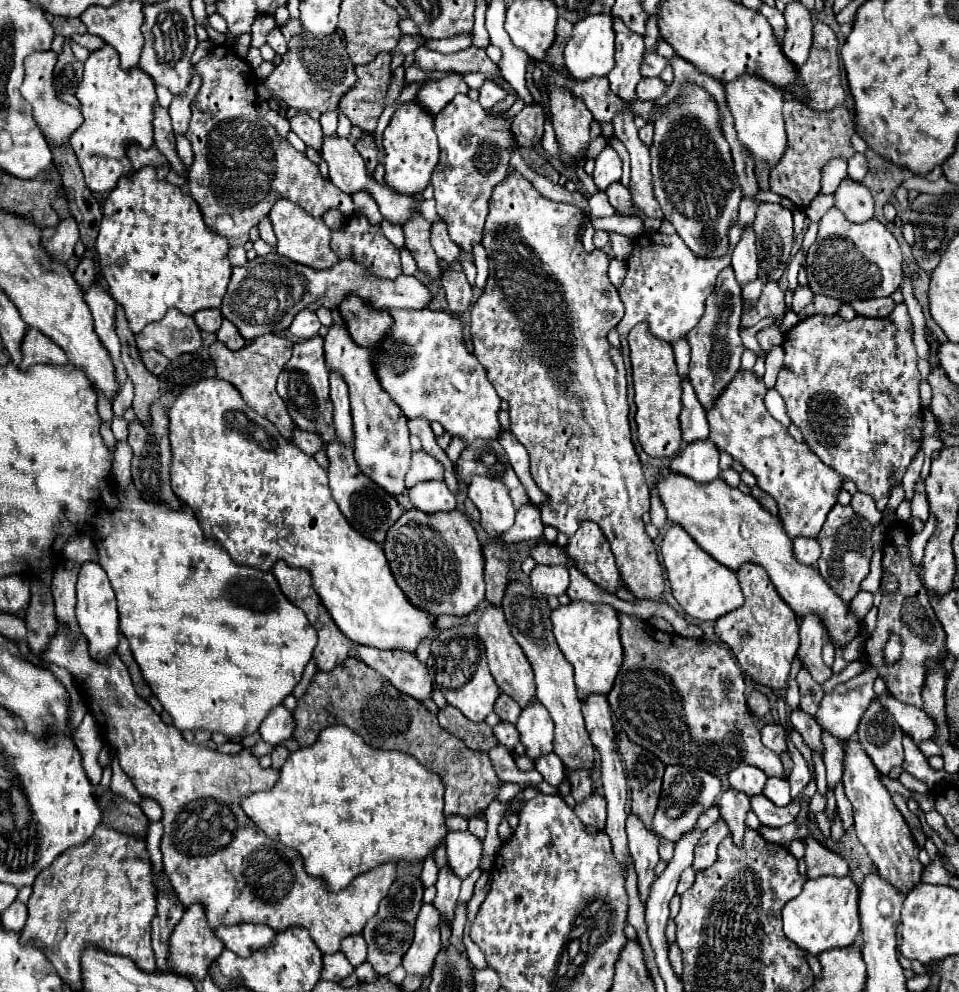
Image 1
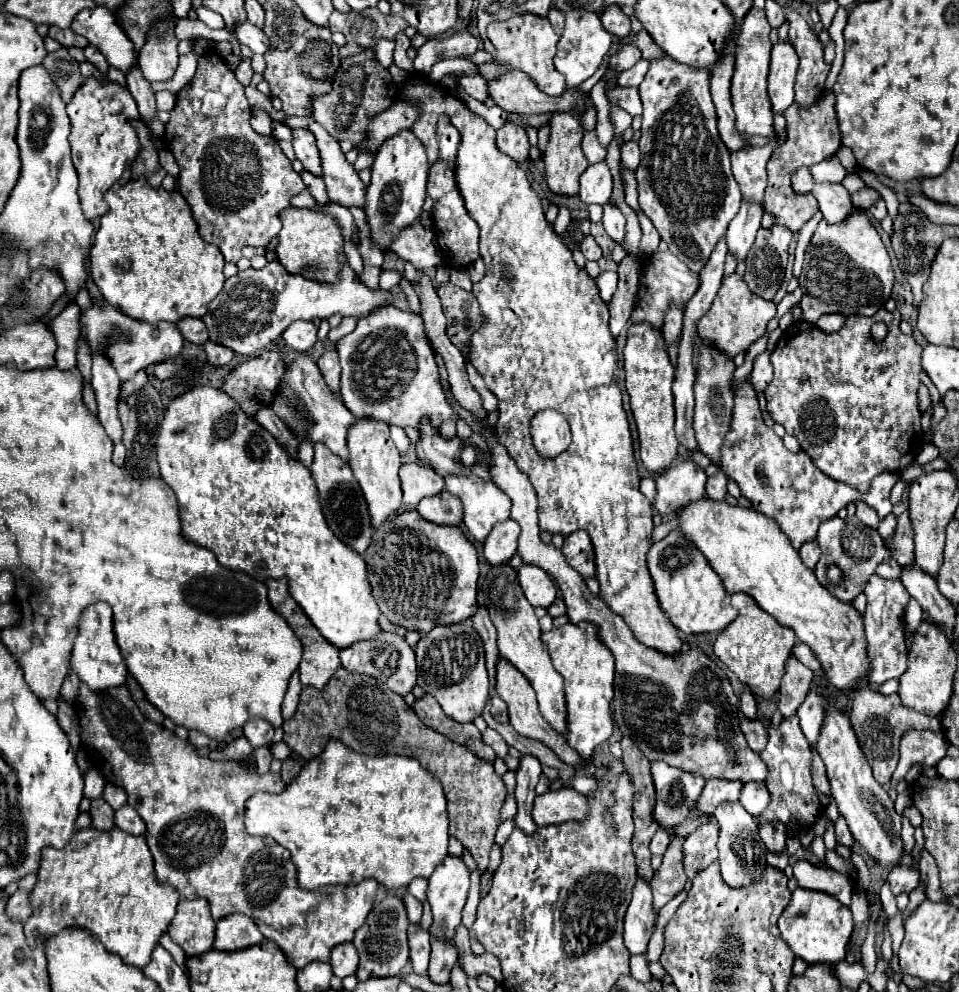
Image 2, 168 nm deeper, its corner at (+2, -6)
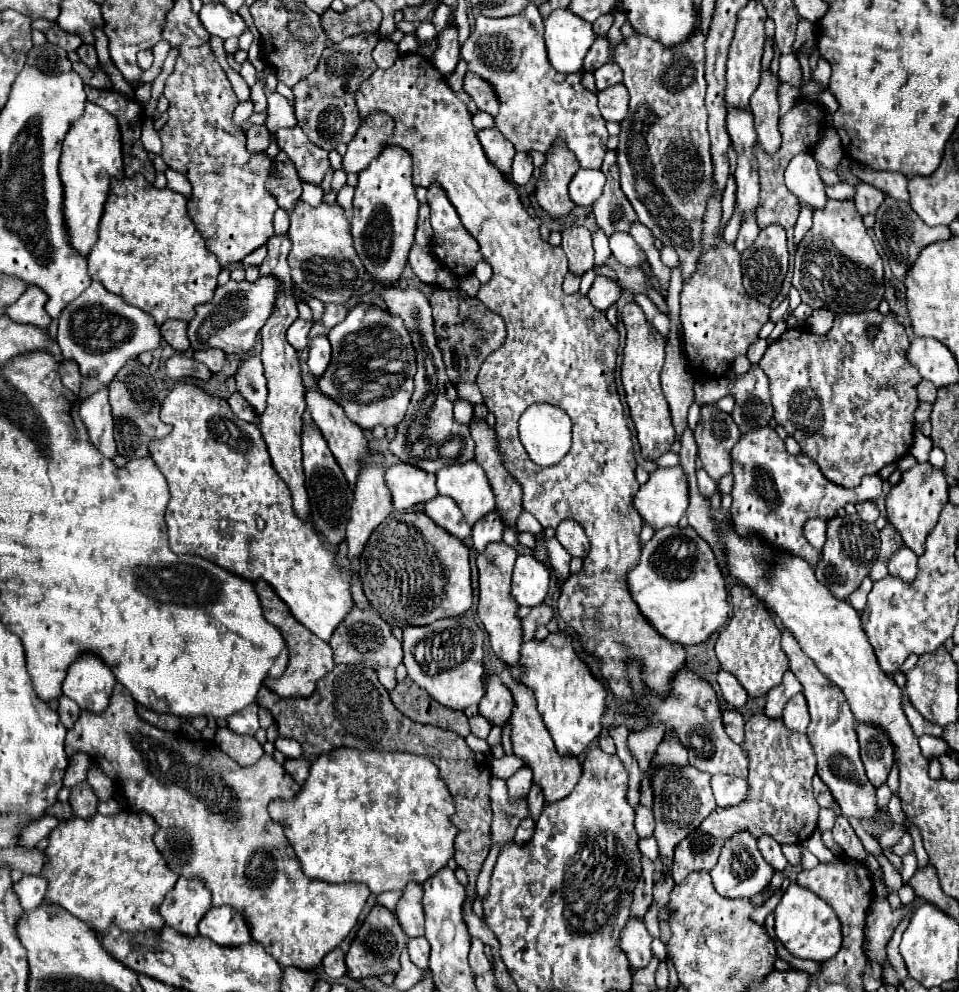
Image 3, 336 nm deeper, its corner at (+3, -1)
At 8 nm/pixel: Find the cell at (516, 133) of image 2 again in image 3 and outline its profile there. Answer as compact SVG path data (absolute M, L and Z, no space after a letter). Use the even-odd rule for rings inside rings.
M492 127L490 129L480 129L478 131L478 141L488 157L488 161L492 165L496 165L500 169L500 173L510 175L510 165L512 165L512 157L514 157L514 147L510 147L510 143L506 143L506 139L502 139L502 135L498 135Z

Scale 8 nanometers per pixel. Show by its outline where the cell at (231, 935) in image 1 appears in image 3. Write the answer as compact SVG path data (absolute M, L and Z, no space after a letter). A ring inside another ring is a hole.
M212 907L198 923L198 935L230 947L250 943L250 929L232 907Z

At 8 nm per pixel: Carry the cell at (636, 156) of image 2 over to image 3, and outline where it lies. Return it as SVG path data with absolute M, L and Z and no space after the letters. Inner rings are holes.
M608 151L602 163L602 173L606 175L604 193L598 201L594 201L592 211L596 217L596 225L610 237L614 231L630 231L630 225L638 221L630 201L620 189L618 183L618 167L616 167L616 151Z

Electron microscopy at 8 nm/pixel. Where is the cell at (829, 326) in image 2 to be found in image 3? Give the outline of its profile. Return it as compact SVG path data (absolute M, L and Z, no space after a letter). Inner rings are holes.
M816 309L804 323L804 327L816 335L824 335L826 331L830 331L832 327L832 321L834 321L834 315L826 309Z

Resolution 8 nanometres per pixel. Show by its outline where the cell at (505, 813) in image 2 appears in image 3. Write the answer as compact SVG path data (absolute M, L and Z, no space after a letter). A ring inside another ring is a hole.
M504 755L500 759L490 758L488 764L492 770L492 774L500 779L507 780L518 769L524 766L522 759L515 755Z

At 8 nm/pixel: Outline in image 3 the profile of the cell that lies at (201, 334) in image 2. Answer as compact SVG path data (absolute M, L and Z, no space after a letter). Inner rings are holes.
M174 319L166 321L160 327L160 335L176 351L186 351L190 347L190 343L186 339L186 323L182 323L182 321L174 321Z

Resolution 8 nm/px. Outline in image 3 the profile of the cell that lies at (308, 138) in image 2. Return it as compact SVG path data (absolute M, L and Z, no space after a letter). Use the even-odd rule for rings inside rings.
M298 127L278 129L274 137L280 151L284 151L290 157L290 161L296 165L300 181L320 185L324 173L330 169L328 153L322 151L320 147L314 147Z

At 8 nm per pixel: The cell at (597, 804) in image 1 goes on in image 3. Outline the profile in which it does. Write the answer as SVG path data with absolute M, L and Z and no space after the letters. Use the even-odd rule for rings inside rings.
M492 775L490 781L490 807L492 807L492 827L490 827L490 841L492 845L506 845L514 839L514 831L524 817L528 817L526 799L522 803L510 805L508 803L508 787L504 779Z

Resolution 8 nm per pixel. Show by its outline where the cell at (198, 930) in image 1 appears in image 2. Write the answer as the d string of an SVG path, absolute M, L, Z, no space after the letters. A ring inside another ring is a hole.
M95 828L79 830L63 852L43 848L43 860L29 894L29 904L33 912L25 922L27 934L37 928L43 938L51 938L65 928L83 928L95 934L109 952L119 954L121 960L137 968L147 966L167 926L171 940L183 948L187 958L213 950L215 922L211 920L207 900L179 902L179 896L167 884L155 880L153 856L145 836L131 836L119 828L111 832Z

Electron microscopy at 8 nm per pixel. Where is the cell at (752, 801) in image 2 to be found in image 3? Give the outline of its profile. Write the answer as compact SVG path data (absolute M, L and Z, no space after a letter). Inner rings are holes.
M712 775L710 787L718 807L734 807L734 803L742 803L746 799L746 779L730 777L730 775Z

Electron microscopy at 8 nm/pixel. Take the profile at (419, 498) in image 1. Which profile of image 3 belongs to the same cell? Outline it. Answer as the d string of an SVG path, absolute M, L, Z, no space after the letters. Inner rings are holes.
M434 497L424 505L424 513L442 529L446 529L456 539L464 541L470 537L470 525L466 523L462 511L458 511L458 505L452 499L446 497Z

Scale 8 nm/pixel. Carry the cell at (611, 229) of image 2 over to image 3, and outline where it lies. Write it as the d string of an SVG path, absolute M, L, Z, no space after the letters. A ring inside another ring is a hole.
M616 231L610 237L610 249L612 249L612 255L618 259L618 263L626 267L642 267L646 263L644 251L636 245L636 241L628 233Z

